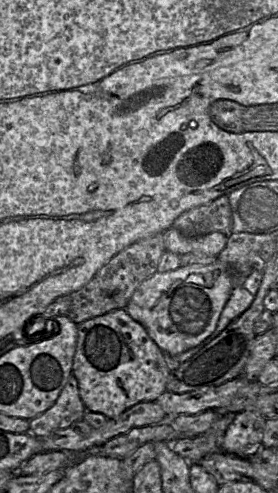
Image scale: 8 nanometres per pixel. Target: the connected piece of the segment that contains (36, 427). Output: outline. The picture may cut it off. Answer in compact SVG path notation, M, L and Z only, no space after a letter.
M72 374L53 406L29 421L30 433L38 438L47 437L58 429L68 428L84 419L85 412L78 381Z

